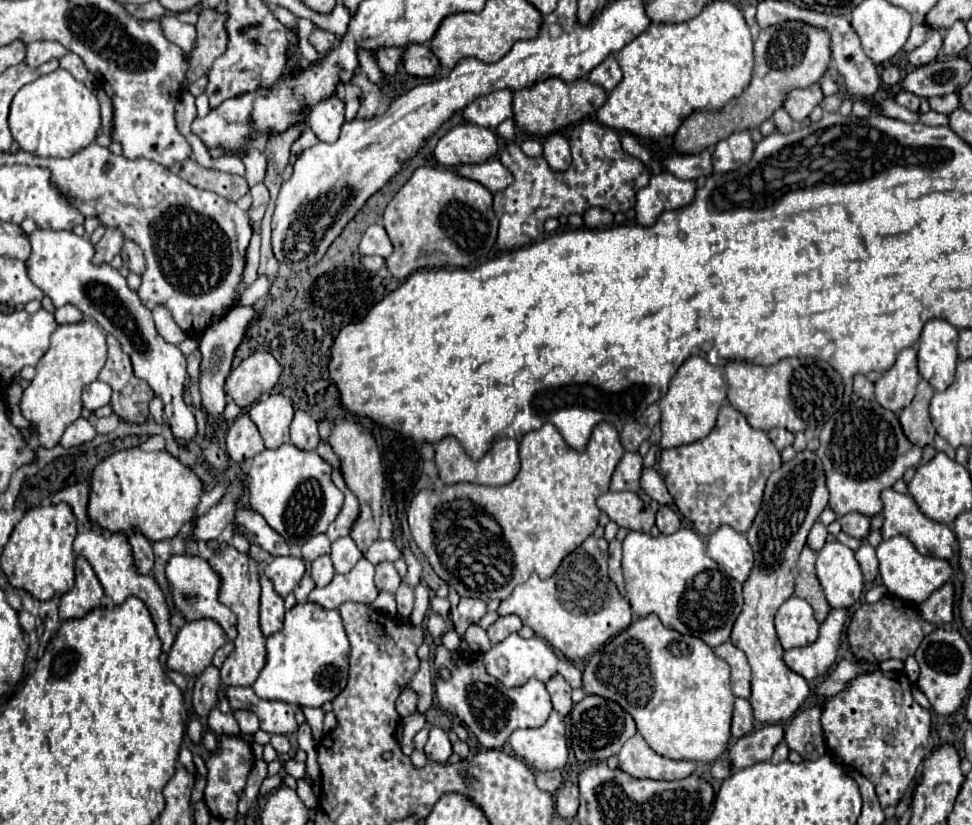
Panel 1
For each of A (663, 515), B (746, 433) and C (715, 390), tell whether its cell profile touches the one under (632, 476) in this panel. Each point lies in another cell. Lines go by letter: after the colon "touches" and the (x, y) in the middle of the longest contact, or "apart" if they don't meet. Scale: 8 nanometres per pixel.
A: apart
B: apart
C: apart

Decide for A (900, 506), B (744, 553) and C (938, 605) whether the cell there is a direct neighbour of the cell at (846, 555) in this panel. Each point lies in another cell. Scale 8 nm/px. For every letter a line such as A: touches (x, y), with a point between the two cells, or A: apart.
A: apart
B: apart
C: apart

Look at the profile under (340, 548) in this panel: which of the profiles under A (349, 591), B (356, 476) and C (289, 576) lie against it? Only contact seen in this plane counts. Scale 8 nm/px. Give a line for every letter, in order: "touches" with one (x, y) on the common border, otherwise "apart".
A: touches (352, 568)
B: touches (355, 544)
C: apart

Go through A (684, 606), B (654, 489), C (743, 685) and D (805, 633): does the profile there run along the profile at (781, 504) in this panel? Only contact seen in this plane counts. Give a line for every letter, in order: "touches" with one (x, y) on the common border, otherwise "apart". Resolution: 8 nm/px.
A: touches (739, 611)
B: apart
C: touches (748, 665)
D: touches (774, 624)

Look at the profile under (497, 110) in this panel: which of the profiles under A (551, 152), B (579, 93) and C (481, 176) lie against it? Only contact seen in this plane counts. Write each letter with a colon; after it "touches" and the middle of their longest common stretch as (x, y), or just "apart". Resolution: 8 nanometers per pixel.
A: apart
B: touches (511, 105)
C: apart

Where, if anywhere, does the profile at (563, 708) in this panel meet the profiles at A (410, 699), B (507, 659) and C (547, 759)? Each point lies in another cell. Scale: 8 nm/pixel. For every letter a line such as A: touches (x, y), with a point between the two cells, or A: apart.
A: apart
B: touches (562, 677)
C: touches (559, 715)

